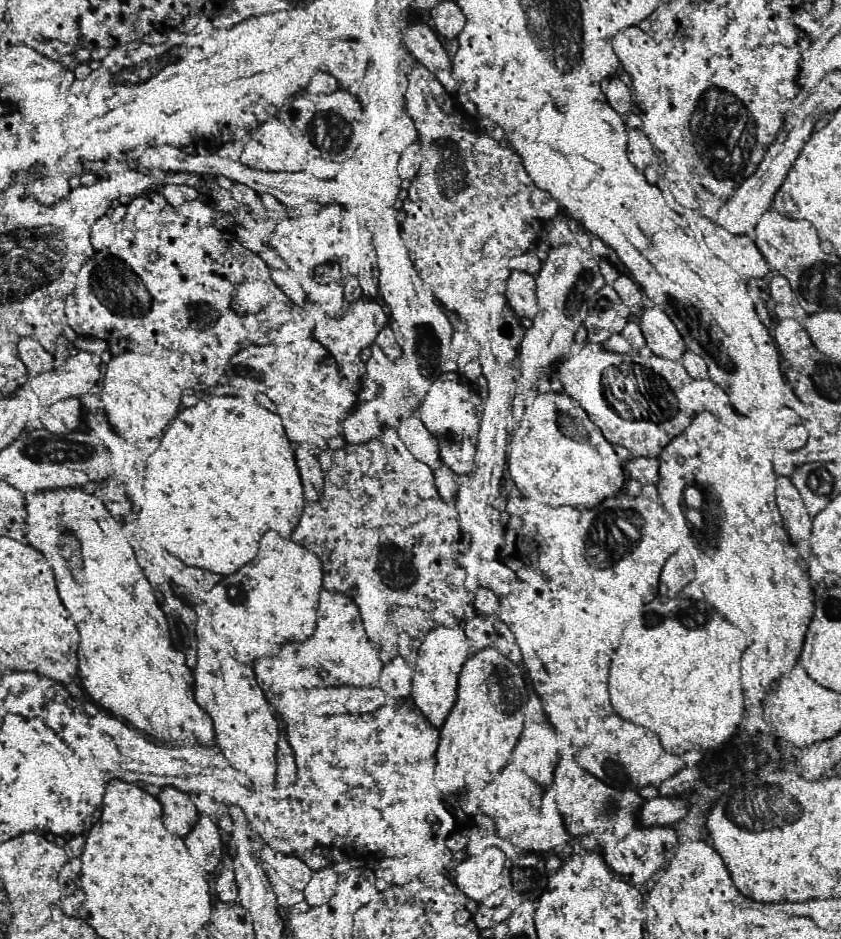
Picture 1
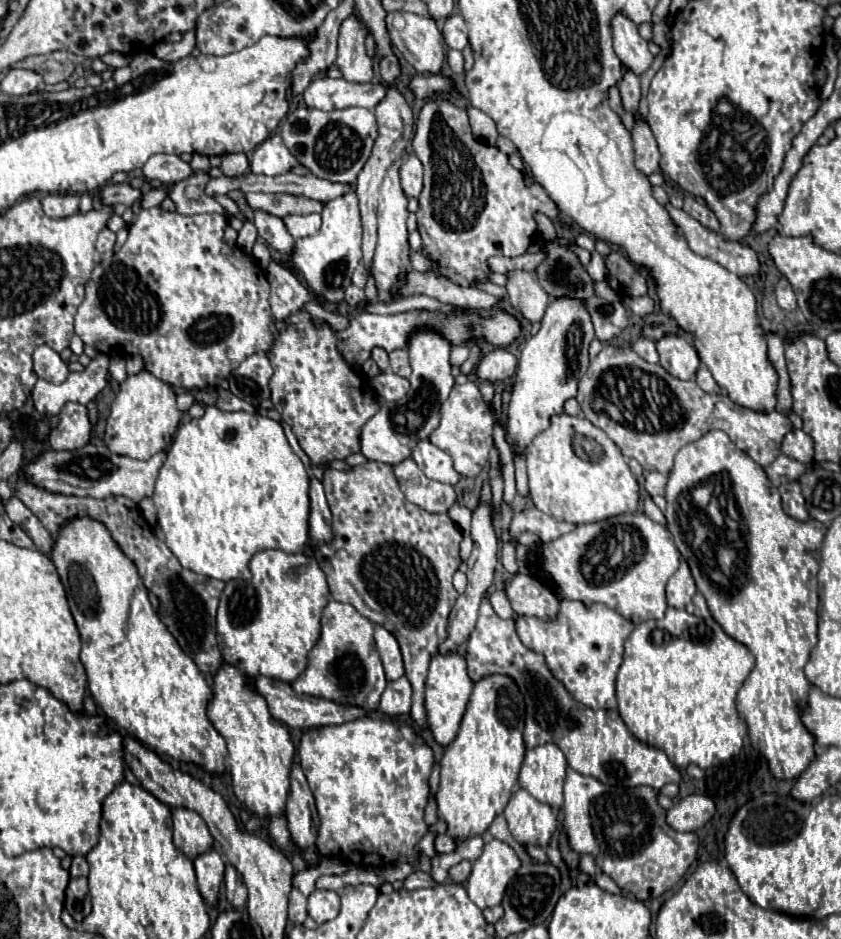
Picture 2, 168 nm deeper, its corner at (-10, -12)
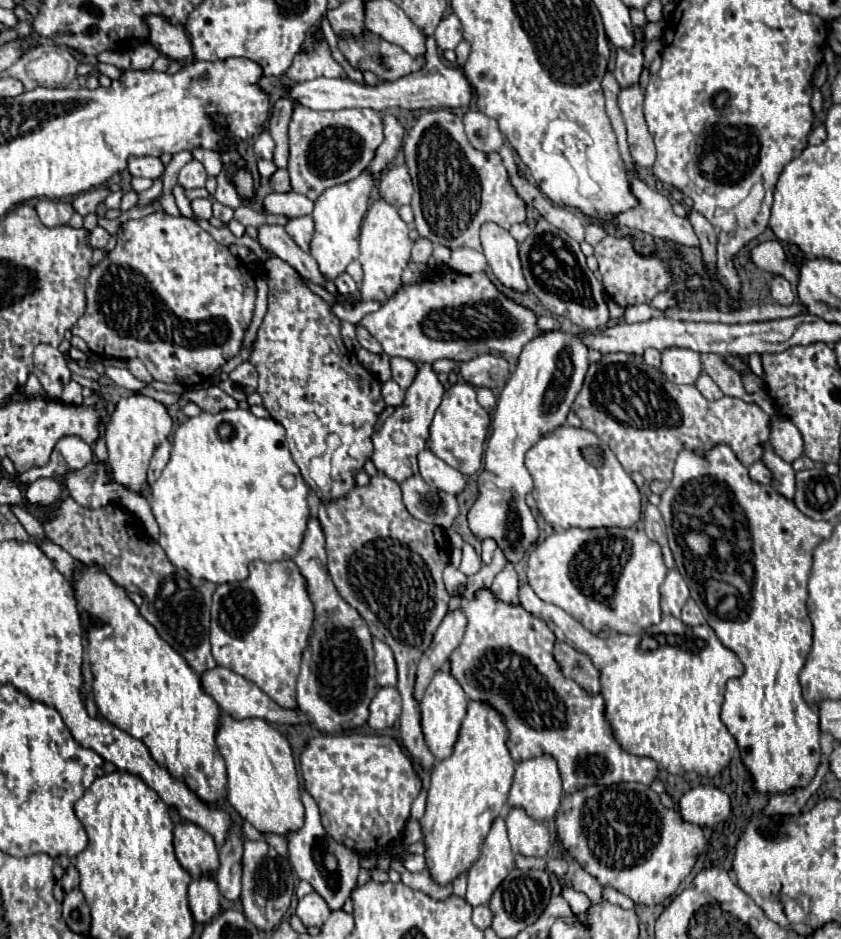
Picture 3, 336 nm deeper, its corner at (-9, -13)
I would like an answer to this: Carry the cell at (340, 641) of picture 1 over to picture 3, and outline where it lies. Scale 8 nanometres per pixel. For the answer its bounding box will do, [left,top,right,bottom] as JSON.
[295,519,377,735]

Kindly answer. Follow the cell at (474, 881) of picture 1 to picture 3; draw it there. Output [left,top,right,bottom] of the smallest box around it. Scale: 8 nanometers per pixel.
[465,817,515,907]

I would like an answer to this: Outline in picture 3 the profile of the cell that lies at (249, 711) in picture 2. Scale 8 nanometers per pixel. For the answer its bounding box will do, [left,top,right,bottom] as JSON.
[217,715,303,835]

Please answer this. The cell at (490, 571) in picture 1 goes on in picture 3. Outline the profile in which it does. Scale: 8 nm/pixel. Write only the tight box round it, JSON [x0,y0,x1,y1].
[519,584,743,777]

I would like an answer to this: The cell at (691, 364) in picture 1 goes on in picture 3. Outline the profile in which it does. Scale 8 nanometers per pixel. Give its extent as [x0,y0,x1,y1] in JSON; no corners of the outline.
[695,371,723,401]

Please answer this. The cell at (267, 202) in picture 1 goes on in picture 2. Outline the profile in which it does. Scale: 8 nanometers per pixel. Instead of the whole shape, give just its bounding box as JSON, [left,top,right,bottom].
[282,214,322,238]

